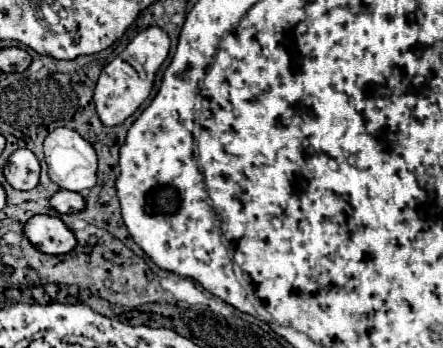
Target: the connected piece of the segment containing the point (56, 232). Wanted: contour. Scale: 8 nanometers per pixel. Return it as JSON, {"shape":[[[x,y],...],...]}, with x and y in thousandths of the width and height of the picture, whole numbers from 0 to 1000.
{"shape":[[[72,621],[54,649],[54,672],[81,718],[117,736],[153,730],[172,707],[167,672],[131,621]]]}

